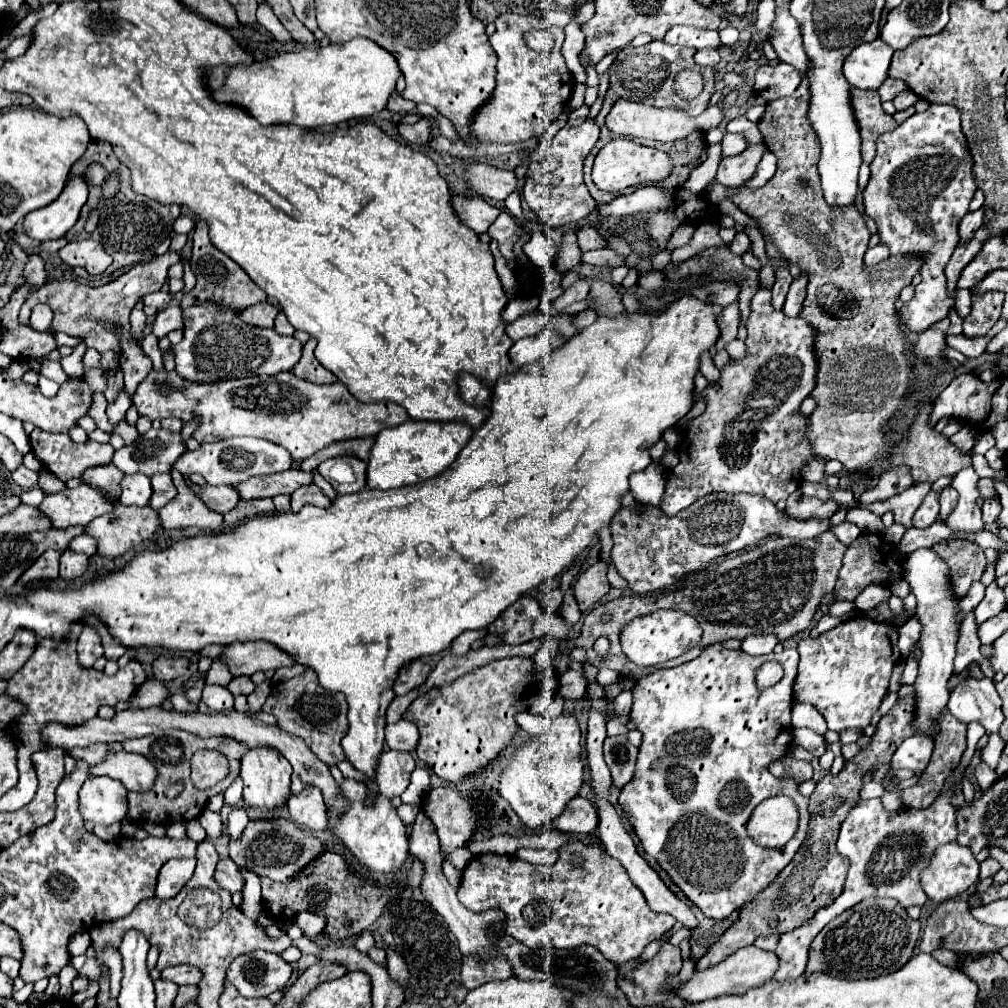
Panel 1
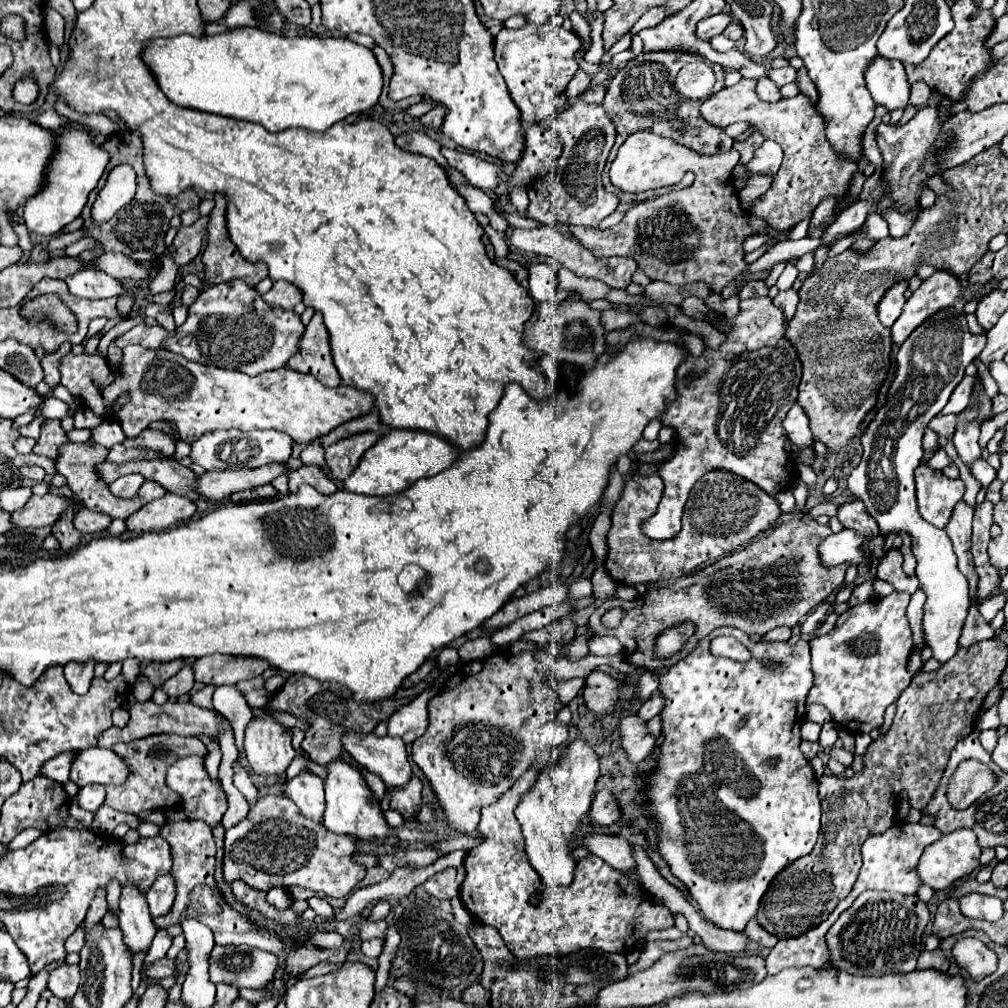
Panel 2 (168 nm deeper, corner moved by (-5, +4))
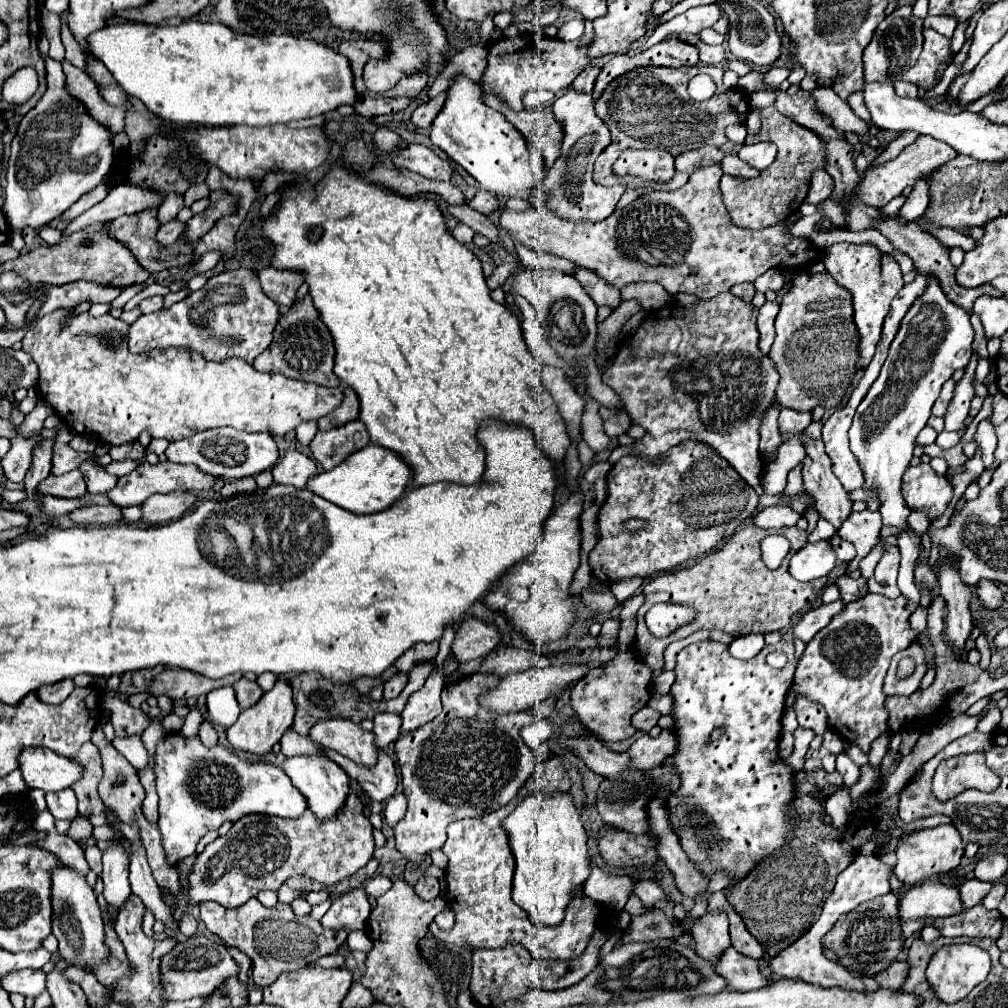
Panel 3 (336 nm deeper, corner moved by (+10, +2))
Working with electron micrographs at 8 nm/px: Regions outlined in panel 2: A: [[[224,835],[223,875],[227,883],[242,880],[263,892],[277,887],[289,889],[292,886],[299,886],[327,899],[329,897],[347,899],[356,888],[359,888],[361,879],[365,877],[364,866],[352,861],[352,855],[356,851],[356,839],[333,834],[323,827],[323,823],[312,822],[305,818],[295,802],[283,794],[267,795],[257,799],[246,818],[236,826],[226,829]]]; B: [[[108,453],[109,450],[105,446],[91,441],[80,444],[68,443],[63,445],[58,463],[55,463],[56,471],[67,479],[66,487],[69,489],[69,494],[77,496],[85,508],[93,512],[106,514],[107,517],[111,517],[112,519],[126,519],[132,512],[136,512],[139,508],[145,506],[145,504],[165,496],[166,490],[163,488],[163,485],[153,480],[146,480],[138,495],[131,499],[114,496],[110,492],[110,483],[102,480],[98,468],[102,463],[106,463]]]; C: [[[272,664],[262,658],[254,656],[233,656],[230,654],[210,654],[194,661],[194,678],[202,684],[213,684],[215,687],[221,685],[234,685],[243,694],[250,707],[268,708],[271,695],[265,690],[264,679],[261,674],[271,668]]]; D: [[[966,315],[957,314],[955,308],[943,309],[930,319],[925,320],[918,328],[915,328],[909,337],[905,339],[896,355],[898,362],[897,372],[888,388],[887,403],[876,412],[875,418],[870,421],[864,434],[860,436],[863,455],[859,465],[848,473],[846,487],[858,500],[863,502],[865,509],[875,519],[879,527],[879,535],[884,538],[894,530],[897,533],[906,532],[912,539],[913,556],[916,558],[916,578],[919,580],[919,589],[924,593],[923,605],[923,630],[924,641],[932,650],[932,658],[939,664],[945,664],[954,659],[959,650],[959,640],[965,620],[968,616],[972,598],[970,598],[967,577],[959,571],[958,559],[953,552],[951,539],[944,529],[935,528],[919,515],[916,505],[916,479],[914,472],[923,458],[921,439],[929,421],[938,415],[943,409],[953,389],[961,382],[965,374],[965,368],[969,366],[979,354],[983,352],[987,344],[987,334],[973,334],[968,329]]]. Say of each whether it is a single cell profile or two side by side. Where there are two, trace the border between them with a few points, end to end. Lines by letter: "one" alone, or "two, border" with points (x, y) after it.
A: one
B: one
C: two, border (260, 675), (239, 680), (233, 684)
D: one

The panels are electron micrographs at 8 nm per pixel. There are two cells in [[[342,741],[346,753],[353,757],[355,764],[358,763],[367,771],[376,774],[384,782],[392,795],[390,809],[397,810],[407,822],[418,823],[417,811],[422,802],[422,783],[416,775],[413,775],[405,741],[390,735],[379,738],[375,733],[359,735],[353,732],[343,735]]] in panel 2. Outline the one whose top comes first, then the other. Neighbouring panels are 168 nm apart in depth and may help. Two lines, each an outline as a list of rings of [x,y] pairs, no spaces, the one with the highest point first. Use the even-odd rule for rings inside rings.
[[[350,732],[343,735],[342,741],[355,764],[379,776],[388,790],[403,788],[411,781],[413,772],[403,739]]]
[[[416,775],[403,788],[390,789],[390,809],[397,810],[407,822],[418,823],[417,811],[421,804],[422,783]]]

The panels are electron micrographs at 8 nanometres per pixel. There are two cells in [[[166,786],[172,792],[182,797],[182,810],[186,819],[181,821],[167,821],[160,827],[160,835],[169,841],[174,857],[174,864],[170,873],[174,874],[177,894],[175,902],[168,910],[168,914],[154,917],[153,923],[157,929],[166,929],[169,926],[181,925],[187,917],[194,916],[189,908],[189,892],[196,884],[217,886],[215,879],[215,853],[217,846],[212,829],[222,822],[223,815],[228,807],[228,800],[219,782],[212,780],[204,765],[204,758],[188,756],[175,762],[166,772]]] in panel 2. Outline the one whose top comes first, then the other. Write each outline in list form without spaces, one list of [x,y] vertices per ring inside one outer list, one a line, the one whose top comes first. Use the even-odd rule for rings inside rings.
[[[188,756],[175,762],[166,772],[166,786],[182,797],[182,810],[186,819],[205,820],[213,829],[222,822],[228,807],[228,800],[219,782],[212,780],[204,765],[204,758]]]
[[[185,819],[181,821],[167,821],[160,827],[160,835],[169,841],[174,857],[174,864],[170,873],[174,874],[177,894],[175,902],[168,910],[168,914],[154,917],[153,923],[157,929],[166,929],[169,926],[181,925],[187,917],[194,916],[189,908],[189,892],[196,884],[207,884],[217,886],[215,879],[215,853],[217,846],[211,826],[205,820]]]

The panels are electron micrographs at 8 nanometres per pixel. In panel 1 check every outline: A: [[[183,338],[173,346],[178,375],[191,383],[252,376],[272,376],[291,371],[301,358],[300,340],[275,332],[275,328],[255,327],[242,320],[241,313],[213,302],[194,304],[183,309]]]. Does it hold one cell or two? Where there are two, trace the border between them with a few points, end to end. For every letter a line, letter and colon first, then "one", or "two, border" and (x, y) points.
A: one

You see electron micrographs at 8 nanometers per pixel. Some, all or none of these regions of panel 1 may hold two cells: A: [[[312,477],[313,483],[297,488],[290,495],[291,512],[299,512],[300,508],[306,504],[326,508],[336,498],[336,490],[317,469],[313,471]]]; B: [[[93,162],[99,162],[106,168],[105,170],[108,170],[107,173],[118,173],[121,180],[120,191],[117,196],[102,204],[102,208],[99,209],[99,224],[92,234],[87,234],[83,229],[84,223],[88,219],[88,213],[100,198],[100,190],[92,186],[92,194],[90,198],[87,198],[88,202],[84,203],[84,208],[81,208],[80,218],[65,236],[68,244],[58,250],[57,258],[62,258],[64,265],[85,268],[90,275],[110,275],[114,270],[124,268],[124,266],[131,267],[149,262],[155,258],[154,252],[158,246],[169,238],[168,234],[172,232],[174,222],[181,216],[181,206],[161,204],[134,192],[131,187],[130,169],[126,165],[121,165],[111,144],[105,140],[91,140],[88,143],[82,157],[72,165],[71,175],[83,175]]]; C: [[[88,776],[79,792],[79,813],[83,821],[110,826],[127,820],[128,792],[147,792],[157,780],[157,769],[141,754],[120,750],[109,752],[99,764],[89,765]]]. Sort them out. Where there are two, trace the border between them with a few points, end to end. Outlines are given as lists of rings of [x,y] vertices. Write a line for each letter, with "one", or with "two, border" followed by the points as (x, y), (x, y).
A: two, border (312, 483), (322, 492), (330, 501)
B: two, border (68, 241), (81, 240), (87, 237), (95, 239), (112, 259), (104, 274)
C: two, border (89, 777), (91, 775), (108, 776), (116, 779), (127, 792)

